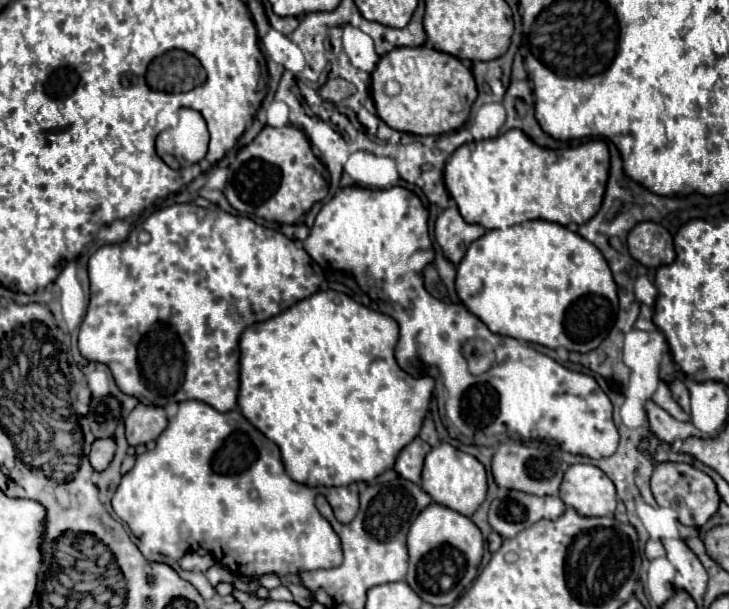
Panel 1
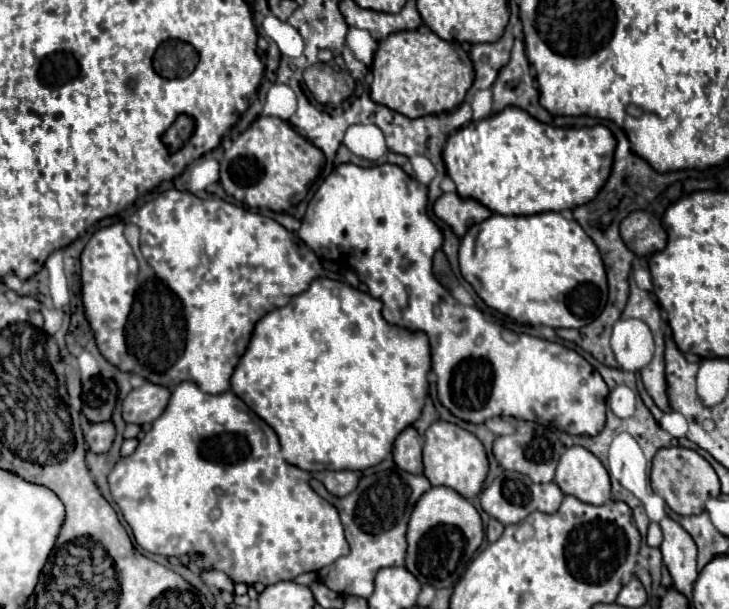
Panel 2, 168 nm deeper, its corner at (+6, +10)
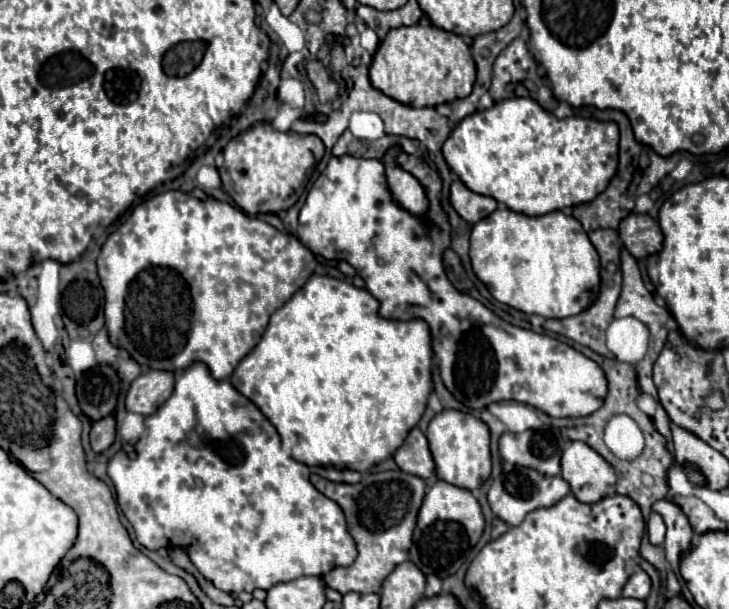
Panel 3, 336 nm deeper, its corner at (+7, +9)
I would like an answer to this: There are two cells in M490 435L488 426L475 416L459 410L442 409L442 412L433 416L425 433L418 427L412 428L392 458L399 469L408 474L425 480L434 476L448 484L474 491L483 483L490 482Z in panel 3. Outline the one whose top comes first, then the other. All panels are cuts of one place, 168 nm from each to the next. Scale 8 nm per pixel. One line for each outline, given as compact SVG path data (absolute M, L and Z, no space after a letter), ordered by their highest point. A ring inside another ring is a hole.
M442 409L442 412L435 414L431 419L425 435L435 463L436 479L470 491L477 490L483 483L490 482L491 434L482 420L459 410Z
M418 427L412 428L392 458L400 470L429 480L435 475L435 463L429 450L428 439Z

